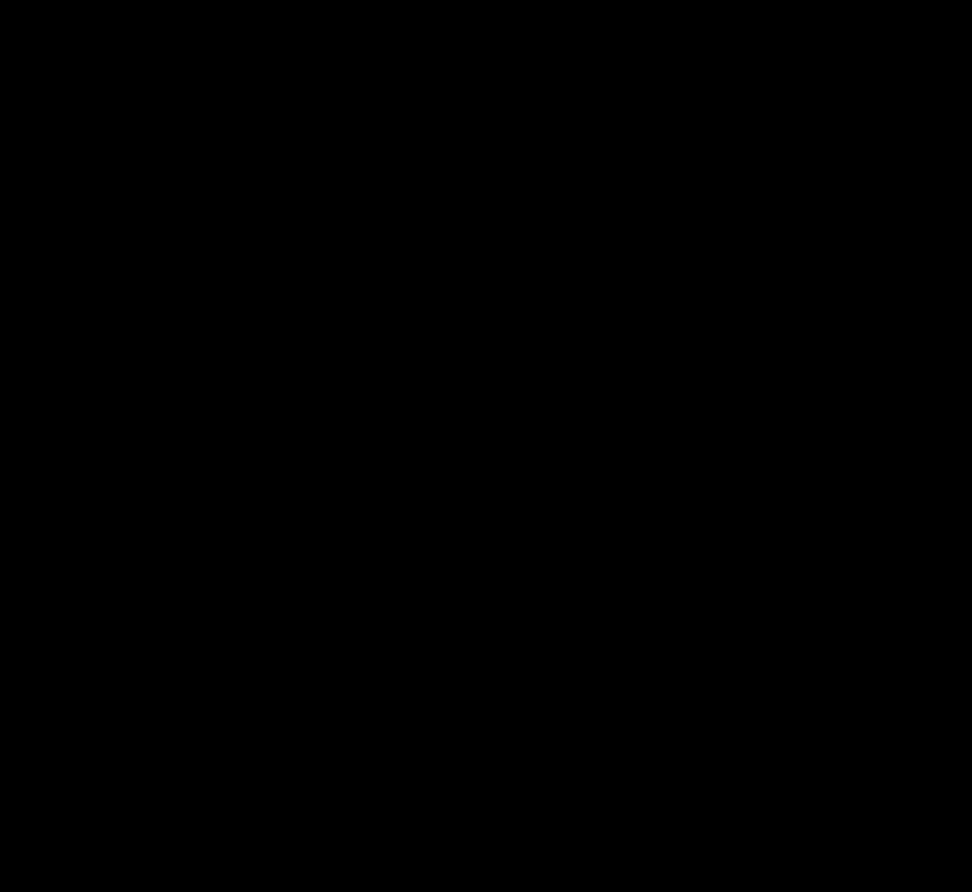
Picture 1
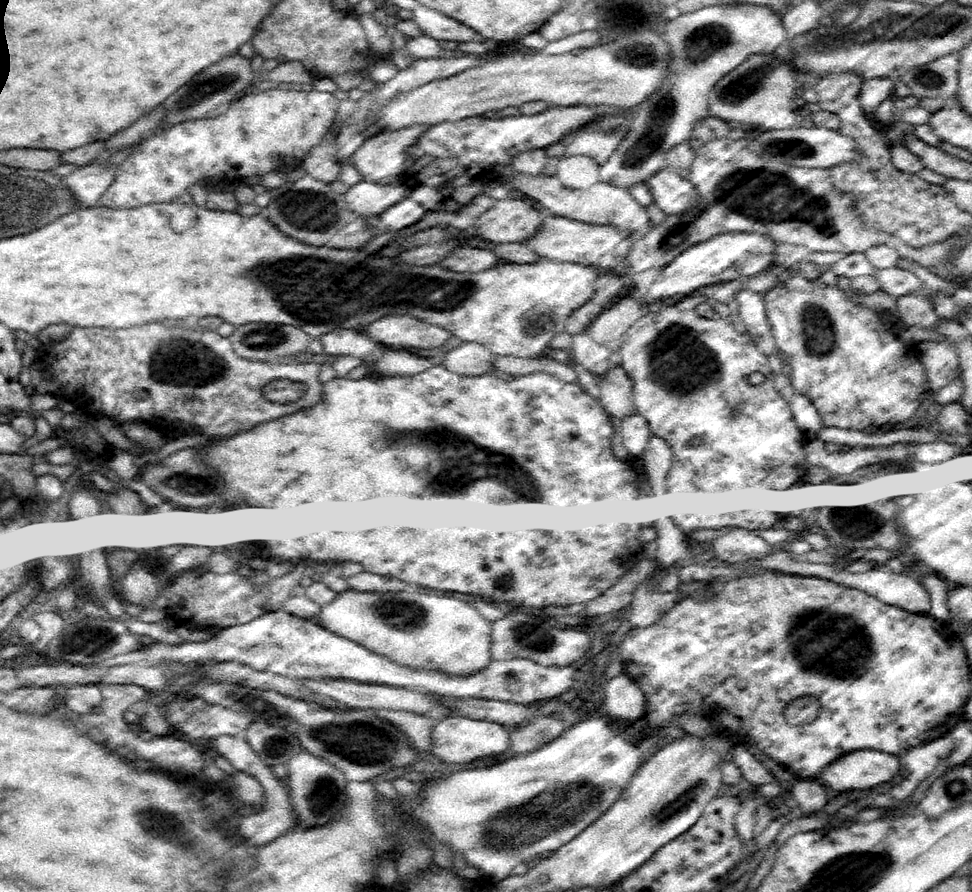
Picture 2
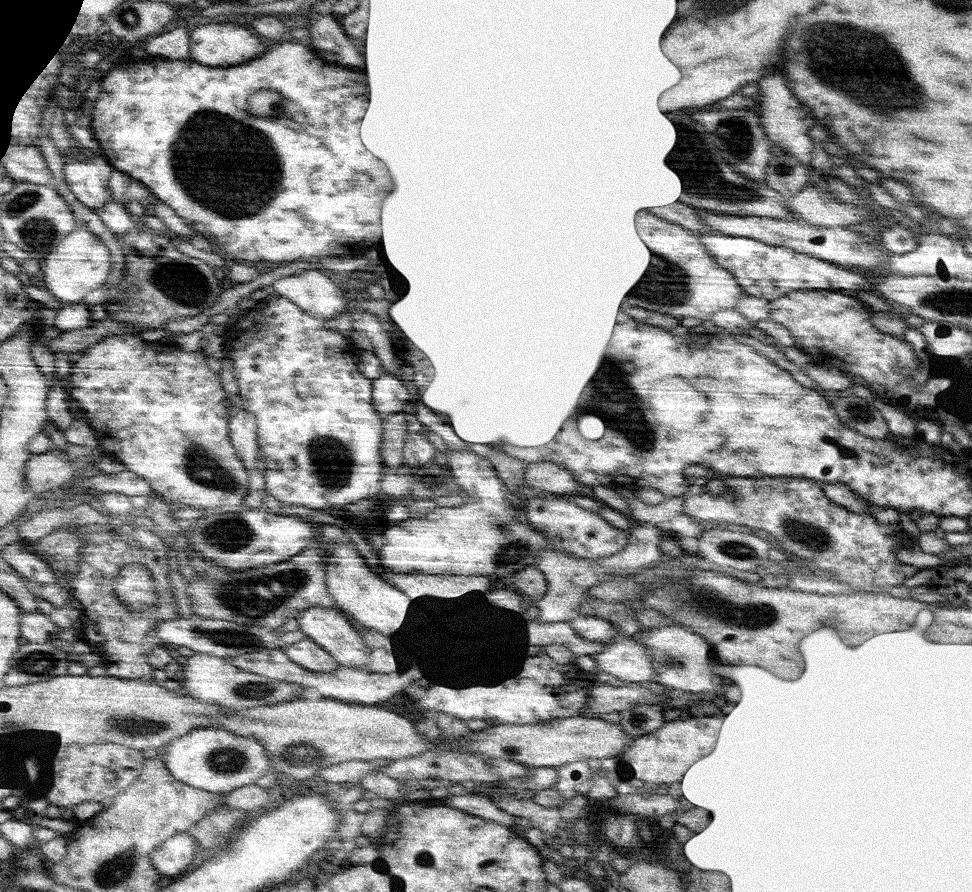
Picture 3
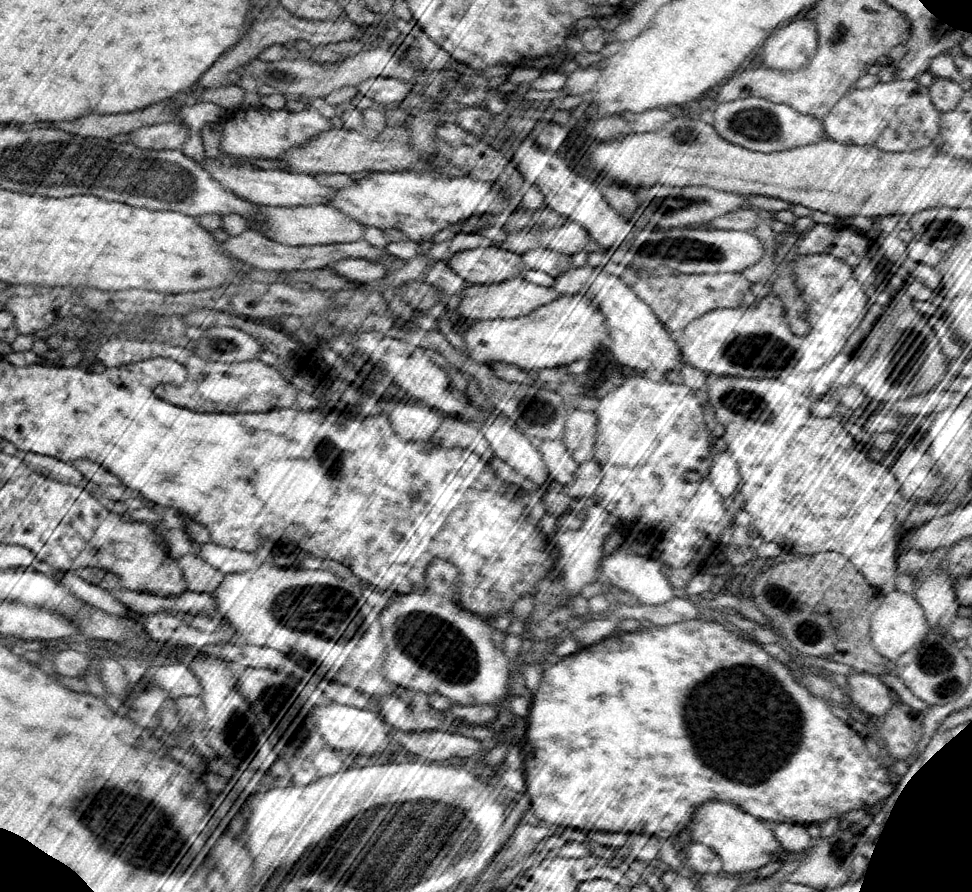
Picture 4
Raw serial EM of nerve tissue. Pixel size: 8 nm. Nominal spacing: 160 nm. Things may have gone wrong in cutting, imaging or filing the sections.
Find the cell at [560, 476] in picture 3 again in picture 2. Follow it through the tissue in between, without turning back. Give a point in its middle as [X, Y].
[468, 360]

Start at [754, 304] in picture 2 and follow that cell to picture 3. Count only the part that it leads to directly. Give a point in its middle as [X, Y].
[243, 425]

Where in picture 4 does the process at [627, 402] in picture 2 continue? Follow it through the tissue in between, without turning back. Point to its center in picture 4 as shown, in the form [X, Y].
[579, 438]

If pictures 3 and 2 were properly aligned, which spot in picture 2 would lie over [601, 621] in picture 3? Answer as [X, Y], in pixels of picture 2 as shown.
[377, 237]

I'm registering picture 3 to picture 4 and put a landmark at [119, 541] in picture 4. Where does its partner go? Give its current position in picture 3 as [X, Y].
[854, 353]

